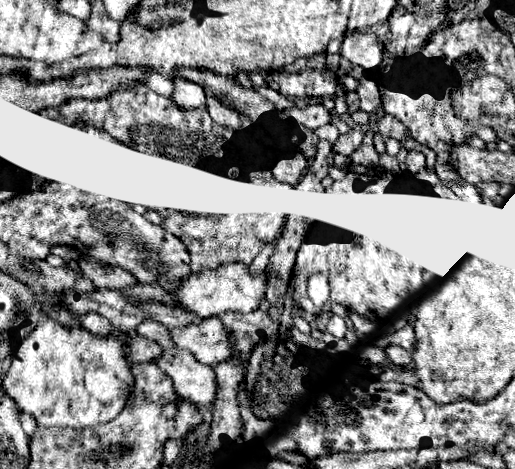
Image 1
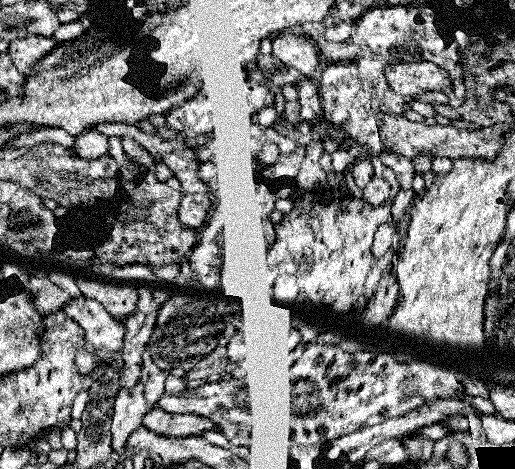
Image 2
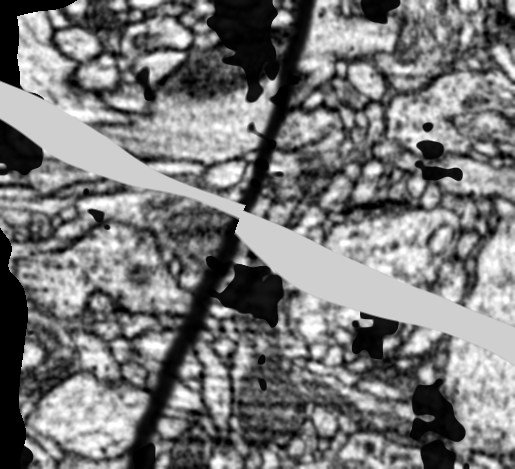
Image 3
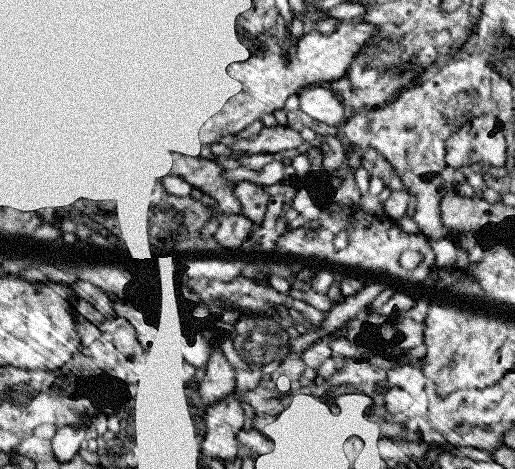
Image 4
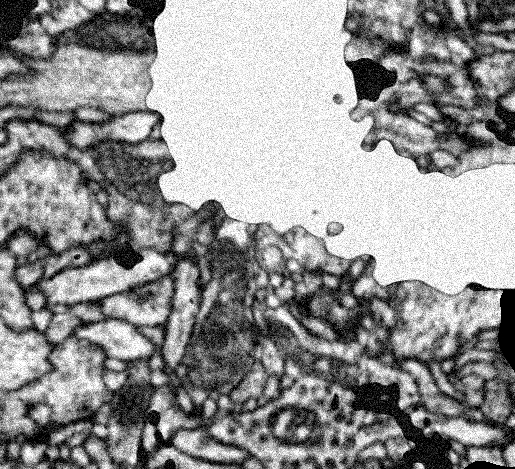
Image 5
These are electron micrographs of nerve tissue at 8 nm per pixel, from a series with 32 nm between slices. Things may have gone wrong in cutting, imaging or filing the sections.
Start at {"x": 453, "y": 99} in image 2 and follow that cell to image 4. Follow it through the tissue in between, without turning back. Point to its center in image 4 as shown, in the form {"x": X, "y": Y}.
{"x": 410, "y": 127}

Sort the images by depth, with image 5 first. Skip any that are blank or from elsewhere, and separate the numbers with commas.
5, 3, 2, 1, 4

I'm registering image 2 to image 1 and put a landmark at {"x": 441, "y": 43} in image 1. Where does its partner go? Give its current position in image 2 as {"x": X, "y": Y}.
{"x": 376, "y": 22}

